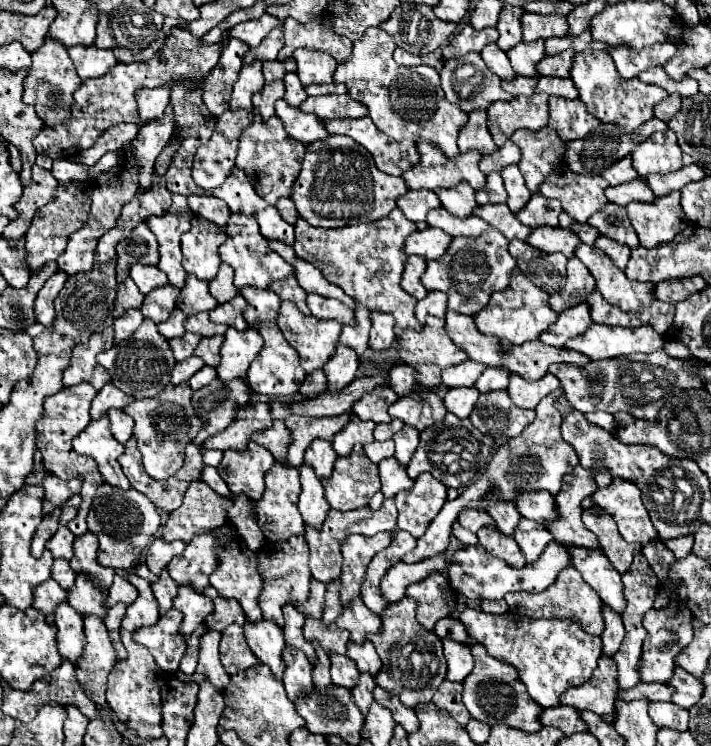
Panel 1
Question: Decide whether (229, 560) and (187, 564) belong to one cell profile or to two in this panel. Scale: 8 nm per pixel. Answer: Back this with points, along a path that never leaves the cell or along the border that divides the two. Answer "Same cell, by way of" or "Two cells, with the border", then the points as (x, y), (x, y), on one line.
Two cells, with the border (210, 582), (210, 575), (214, 573), (219, 565), (219, 554), (222, 554), (223, 550), (227, 550), (227, 544), (223, 544), (223, 542)

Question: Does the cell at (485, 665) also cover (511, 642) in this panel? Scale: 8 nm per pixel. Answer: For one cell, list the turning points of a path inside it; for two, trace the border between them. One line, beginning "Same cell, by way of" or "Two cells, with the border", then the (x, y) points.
Two cells, with the border (477, 642), (482, 644), (492, 657), (513, 665), (518, 670), (518, 675), (526, 686), (528, 695), (538, 705), (541, 705), (543, 709)

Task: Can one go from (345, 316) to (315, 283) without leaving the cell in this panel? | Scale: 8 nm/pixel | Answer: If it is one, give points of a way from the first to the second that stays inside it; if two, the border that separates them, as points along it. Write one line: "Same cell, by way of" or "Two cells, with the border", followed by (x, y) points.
Two cells, with the border (307, 294), (315, 293), (322, 295), (322, 297), (338, 299), (338, 301), (354, 310)

